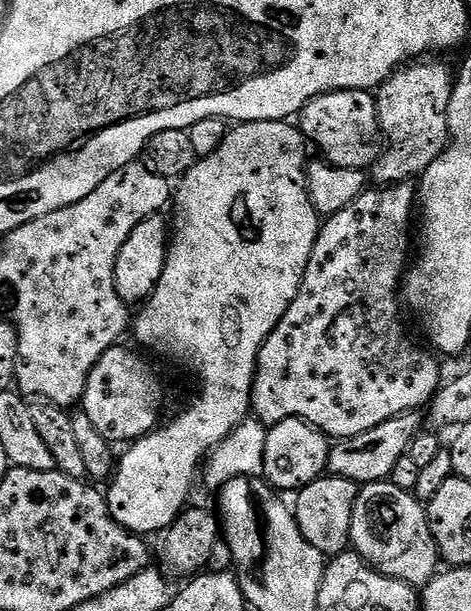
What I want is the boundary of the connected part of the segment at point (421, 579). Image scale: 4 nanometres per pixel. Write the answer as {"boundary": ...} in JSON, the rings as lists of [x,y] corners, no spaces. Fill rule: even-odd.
{"boundary":[[[389,479],[360,486],[355,499],[355,515],[351,515],[349,544],[352,552],[360,555],[372,569],[377,569],[383,576],[393,577],[412,587],[424,587],[439,572],[439,554],[435,539],[431,535],[426,506],[418,501],[410,490],[395,487]]]}

